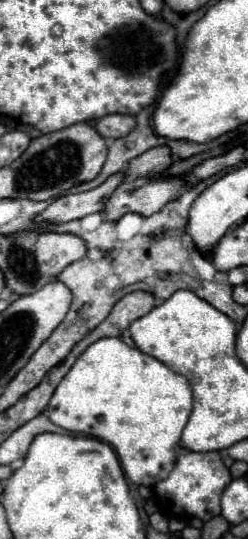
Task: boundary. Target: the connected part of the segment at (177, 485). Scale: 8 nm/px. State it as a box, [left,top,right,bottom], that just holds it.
[154,449,232,521]

